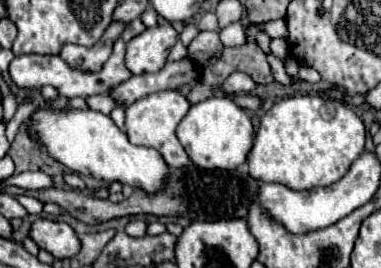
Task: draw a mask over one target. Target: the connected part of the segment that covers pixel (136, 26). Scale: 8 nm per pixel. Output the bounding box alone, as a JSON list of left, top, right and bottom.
[121,19,145,41]

